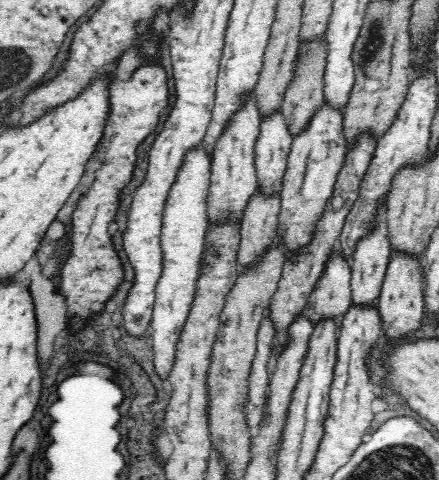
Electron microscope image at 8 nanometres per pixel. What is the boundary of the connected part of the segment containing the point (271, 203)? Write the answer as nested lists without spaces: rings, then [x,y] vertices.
[[[257,188],[251,194],[240,220],[240,271],[253,263],[276,236],[280,206],[282,199],[278,191],[266,193]]]

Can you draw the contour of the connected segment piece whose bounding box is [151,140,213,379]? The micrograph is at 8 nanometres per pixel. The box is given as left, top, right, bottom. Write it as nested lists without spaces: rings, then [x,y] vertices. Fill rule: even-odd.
[[[204,140],[190,147],[184,155],[176,173],[176,180],[170,185],[163,208],[160,246],[162,270],[156,283],[152,311],[154,334],[151,335],[155,352],[156,371],[167,379],[174,364],[175,344],[188,316],[196,286],[203,238],[208,224],[208,190],[210,190],[213,153],[206,149]]]

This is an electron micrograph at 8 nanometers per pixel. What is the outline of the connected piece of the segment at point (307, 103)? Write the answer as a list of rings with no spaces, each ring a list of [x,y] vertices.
[[[326,33],[322,34],[320,38],[299,41],[297,57],[293,64],[292,80],[290,80],[286,87],[280,106],[284,117],[286,117],[286,123],[288,123],[288,129],[290,129],[292,136],[305,127],[305,124],[310,120],[314,111],[324,100],[324,72],[326,72],[328,51]]]

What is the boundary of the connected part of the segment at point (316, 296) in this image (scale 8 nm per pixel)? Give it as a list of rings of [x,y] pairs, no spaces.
[[[336,245],[328,255],[324,270],[308,297],[306,313],[312,323],[324,317],[334,317],[340,324],[340,319],[352,303],[350,279],[350,263],[344,257],[341,247]]]

